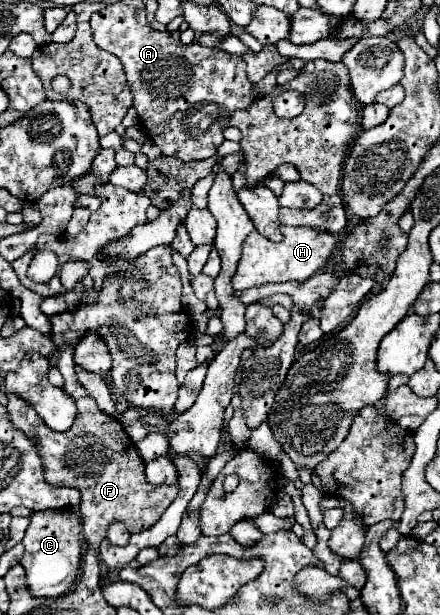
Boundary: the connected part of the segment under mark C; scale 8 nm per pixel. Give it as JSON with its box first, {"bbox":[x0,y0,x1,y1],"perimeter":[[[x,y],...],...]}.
{"bbox":[20,510,82,598],"perimeter":[[[38,510],[30,514],[30,526],[22,540],[24,556],[20,564],[26,570],[26,586],[32,596],[58,598],[66,594],[82,562],[82,524],[74,510]]]}

